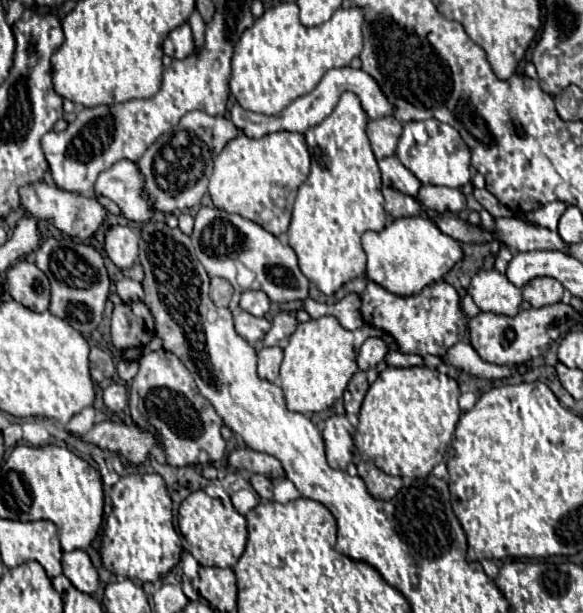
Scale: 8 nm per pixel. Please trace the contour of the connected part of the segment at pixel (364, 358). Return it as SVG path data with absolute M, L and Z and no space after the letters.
M369 337L369 339L361 345L361 351L359 351L359 355L357 355L359 369L367 371L367 369L375 367L377 363L381 363L381 361L385 359L387 351L389 351L389 347L387 347L387 343L385 343L383 339L379 339L379 337Z

